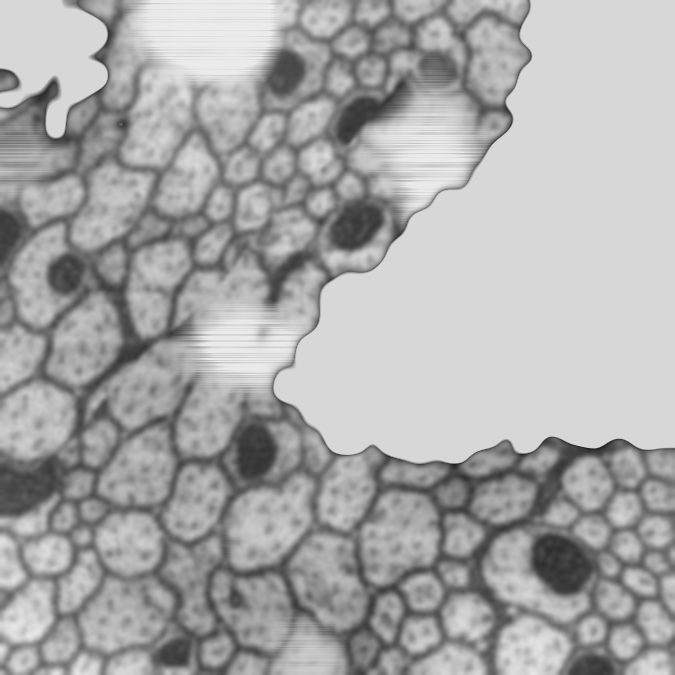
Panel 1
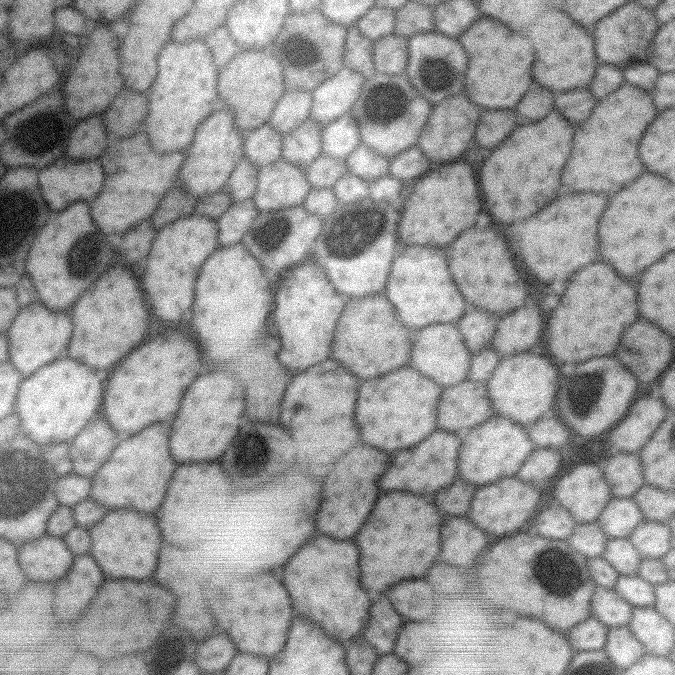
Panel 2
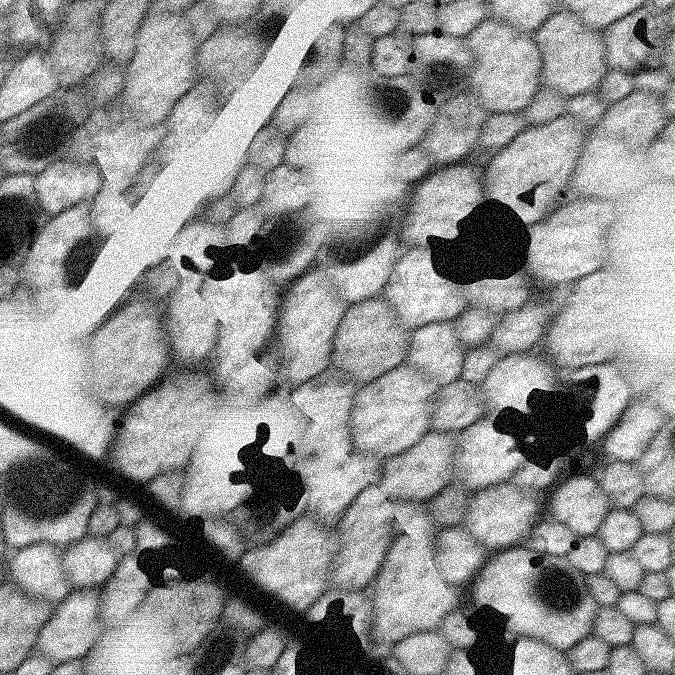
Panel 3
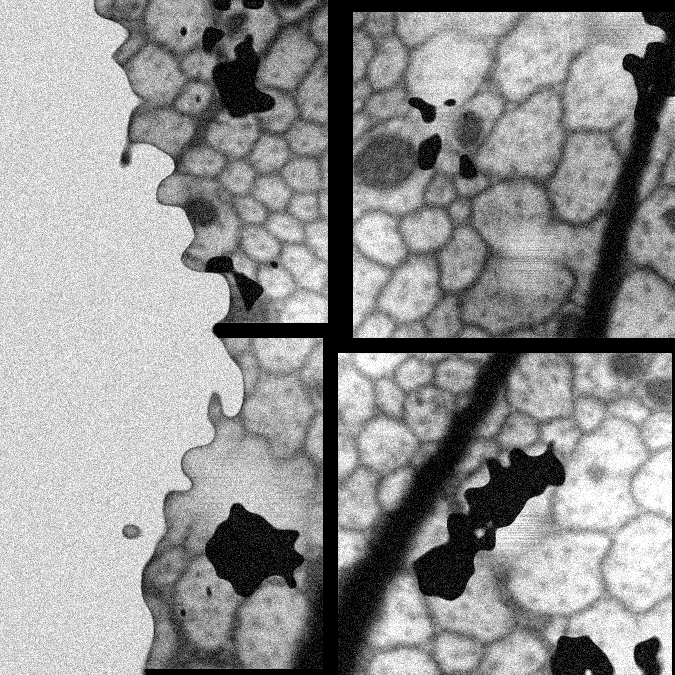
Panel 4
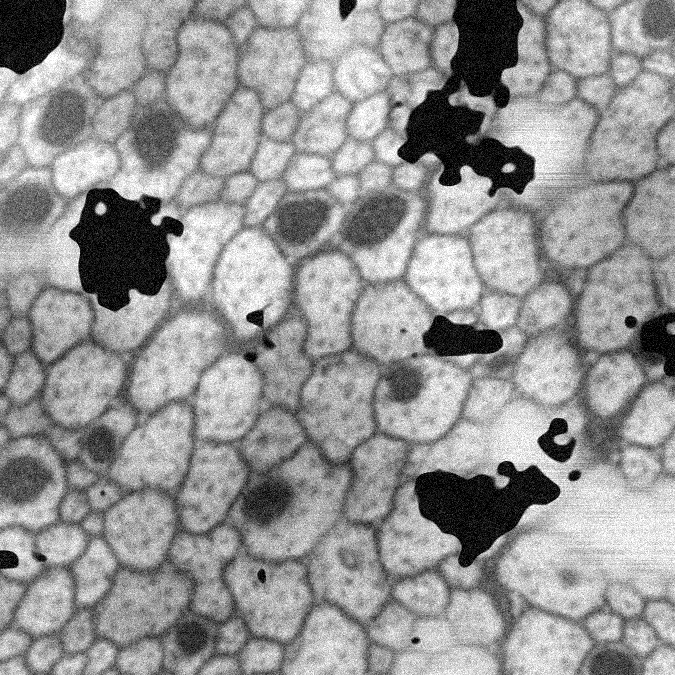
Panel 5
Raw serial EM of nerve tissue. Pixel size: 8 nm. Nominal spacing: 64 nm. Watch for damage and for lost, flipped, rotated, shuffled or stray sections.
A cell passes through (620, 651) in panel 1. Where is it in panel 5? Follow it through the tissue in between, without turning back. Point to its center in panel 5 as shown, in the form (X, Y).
(640, 638)

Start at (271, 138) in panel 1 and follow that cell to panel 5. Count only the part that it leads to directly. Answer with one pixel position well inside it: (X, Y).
(315, 81)

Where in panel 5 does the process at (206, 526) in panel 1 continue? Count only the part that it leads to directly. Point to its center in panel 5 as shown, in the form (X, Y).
(216, 475)

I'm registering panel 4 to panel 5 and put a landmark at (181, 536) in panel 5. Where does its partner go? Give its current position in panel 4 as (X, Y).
(560, 222)

